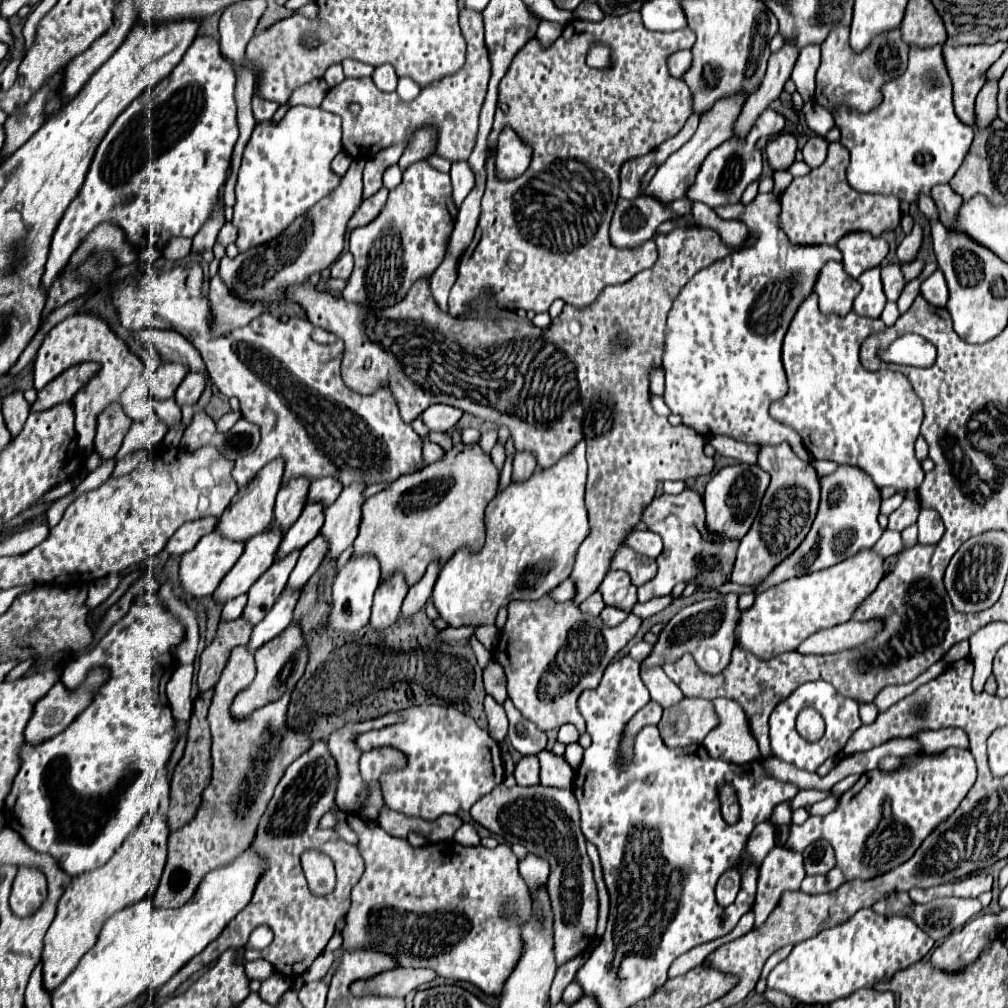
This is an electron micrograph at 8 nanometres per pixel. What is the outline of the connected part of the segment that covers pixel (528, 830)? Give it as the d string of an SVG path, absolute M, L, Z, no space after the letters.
M498 785L492 793L484 795L472 809L470 815L476 823L486 827L488 831L500 835L506 839L506 843L514 845L520 843L524 845L530 853L544 857L550 863L550 879L548 879L548 895L552 901L552 913L554 913L554 955L556 963L564 965L572 957L584 953L596 933L596 919L598 919L598 895L596 895L596 885L592 877L592 863L586 853L586 839L580 829L580 811L578 803L574 799L572 789L556 789L556 787L506 787Z

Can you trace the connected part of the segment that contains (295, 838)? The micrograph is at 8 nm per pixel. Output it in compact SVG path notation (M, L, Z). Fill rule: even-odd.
M316 741L306 753L302 753L284 773L280 779L276 793L272 801L268 803L268 811L260 819L258 835L252 843L252 847L266 859L268 869L262 875L252 901L248 907L228 923L224 929L224 935L212 943L212 947L204 949L204 955L196 955L180 975L174 975L160 991L158 997L166 997L172 993L184 979L188 979L192 973L200 971L202 967L208 967L214 963L226 949L230 947L244 947L244 959L266 959L272 963L274 971L280 975L286 975L290 979L296 979L304 975L304 971L312 965L312 961L324 951L330 937L334 935L334 925L340 917L348 913L350 907L350 891L360 881L364 873L364 861L358 849L350 843L346 843L336 831L322 831L314 829L314 813L328 813L330 807L334 807L334 795L338 787L338 767L336 759L328 751L326 743ZM306 849L318 849L324 855L328 855L334 861L336 867L336 887L332 893L324 897L312 895L308 889L300 855ZM268 925L274 933L272 943L266 949L248 949L248 937L252 929Z

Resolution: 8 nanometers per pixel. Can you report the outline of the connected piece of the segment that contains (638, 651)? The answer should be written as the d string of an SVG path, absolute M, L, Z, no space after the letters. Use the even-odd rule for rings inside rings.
M642 641L642 643L636 643L636 645L630 649L630 657L636 659L636 661L640 661L640 663L642 663L650 653L652 653L652 645L650 645L650 643L644 643L644 641Z

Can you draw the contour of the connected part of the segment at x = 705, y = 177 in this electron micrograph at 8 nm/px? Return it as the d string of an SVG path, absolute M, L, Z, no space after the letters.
M766 109L764 115L760 115L754 123L754 127L750 129L750 133L746 135L746 139L736 139L732 137L730 141L722 143L718 149L714 149L702 163L694 185L686 191L686 197L692 201L700 201L706 203L708 207L718 207L724 203L738 203L744 189L756 181L762 173L762 151L756 147L760 137L768 137L774 133L782 133L784 131L784 117L774 113L772 109Z

